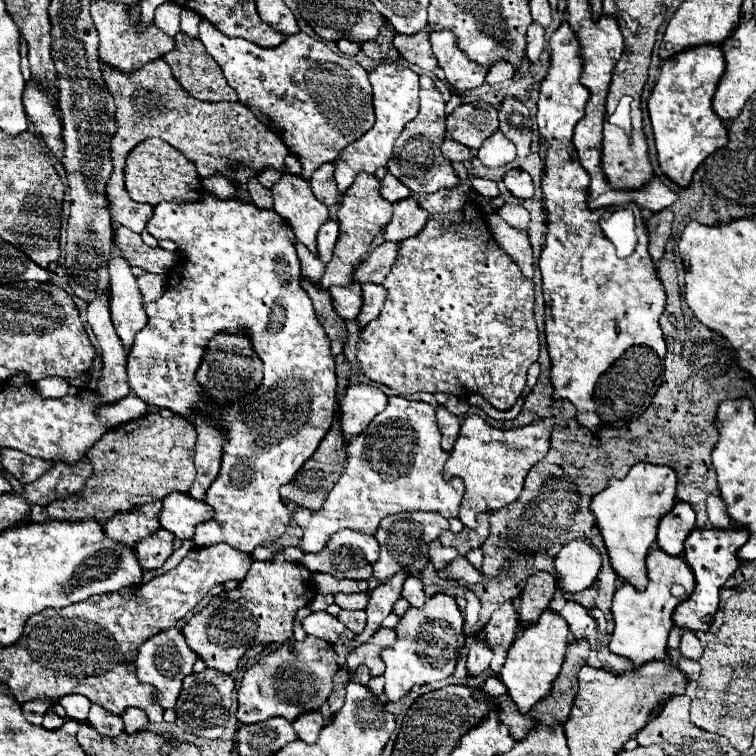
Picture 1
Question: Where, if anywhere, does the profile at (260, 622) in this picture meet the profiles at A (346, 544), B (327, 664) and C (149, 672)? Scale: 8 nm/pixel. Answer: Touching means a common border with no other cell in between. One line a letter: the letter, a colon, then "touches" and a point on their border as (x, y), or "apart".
A: touches (306, 567)
B: touches (284, 644)
C: touches (189, 646)

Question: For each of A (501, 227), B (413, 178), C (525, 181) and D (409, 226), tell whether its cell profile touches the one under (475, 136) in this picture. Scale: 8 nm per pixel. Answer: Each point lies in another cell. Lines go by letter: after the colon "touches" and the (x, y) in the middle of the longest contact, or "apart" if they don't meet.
A: apart
B: touches (445, 126)
C: apart
D: apart

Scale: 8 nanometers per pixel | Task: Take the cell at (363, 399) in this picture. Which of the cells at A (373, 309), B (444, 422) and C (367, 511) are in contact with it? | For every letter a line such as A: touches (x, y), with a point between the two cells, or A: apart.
A: apart
B: apart
C: touches (370, 421)

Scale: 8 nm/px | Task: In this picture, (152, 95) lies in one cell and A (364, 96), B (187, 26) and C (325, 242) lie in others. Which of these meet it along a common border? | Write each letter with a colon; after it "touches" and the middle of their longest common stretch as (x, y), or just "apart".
A: touches (265, 125)
B: apart
C: apart

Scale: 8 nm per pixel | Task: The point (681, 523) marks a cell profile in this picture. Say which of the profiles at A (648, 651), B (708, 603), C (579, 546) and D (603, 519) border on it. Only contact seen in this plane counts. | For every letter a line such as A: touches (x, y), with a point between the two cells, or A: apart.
A: touches (667, 553)
B: touches (686, 539)
C: apart
D: touches (661, 519)

